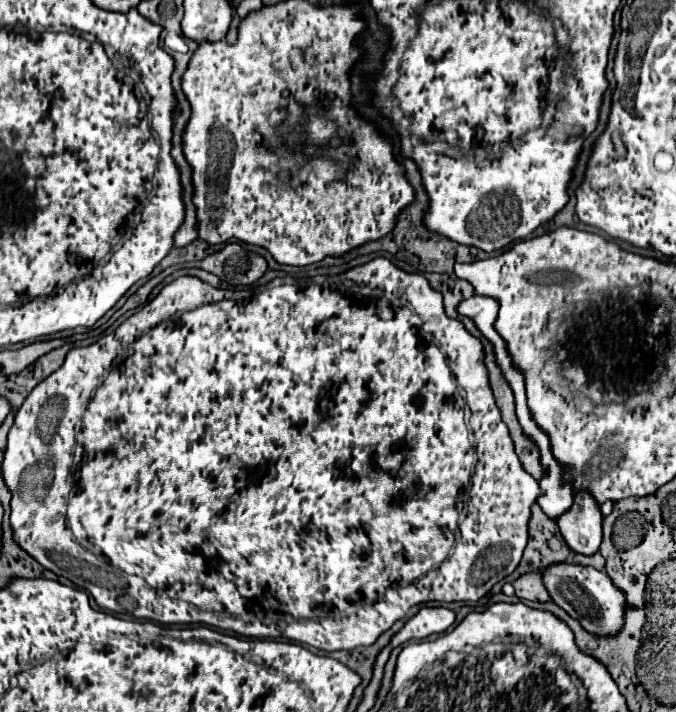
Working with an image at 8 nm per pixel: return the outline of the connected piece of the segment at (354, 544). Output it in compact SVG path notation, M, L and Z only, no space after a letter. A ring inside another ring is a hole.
M375 258L347 270L347 280L353 284L343 284L339 274L315 276L297 284L261 290L231 290L231 296L227 296L225 290L213 288L195 276L181 276L167 284L151 302L143 304L113 334L99 338L91 346L71 348L63 366L25 398L7 436L3 478L13 494L11 526L17 544L35 556L47 570L85 588L99 608L157 624L209 624L233 630L239 636L289 638L323 652L353 650L357 646L373 644L381 632L389 630L415 604L431 600L477 602L485 596L495 582L509 576L521 562L529 538L531 506L539 496L539 482L523 468L513 450L509 430L501 420L499 406L489 386L483 346L465 330L463 322L445 314L441 292L433 290L421 274L403 272L387 258ZM465 406L471 413L471 432L465 422ZM465 498L467 518L463 520Z

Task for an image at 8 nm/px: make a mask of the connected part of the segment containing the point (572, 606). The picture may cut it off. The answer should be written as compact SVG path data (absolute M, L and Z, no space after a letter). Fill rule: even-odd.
M559 562L549 564L541 568L543 584L553 598L557 606L561 606L571 618L579 620L581 626L597 636L615 634L621 628L623 622L623 608L625 608L625 596L619 588L613 586L611 578L605 572L595 570L593 566L581 566L571 562Z

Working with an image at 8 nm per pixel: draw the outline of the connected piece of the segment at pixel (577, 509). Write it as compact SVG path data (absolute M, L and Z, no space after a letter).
M579 490L573 500L575 504L559 516L561 534L573 552L593 554L601 544L601 506L587 490Z

